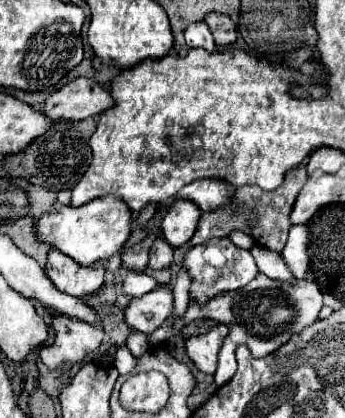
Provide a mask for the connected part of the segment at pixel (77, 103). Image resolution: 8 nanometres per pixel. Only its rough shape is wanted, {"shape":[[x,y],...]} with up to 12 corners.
{"shape":[[77,78],[49,94],[51,120],[85,120],[111,108],[101,84]]}

